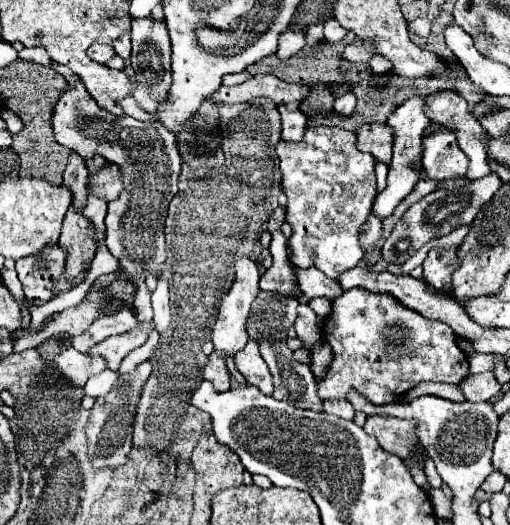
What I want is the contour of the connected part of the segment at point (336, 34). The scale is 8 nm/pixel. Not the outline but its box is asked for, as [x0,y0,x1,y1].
[324,18,347,43]

